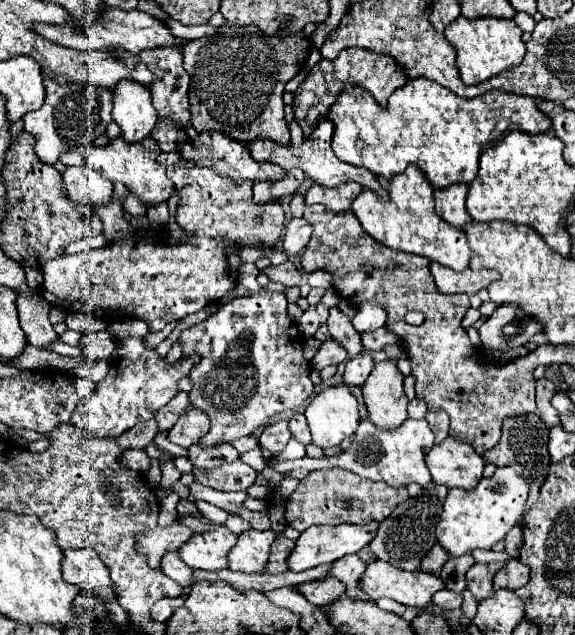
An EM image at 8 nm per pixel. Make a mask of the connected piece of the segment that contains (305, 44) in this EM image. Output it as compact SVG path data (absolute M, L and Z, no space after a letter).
M224 25L214 35L184 43L184 69L190 75L190 123L198 133L220 131L240 143L262 135L290 145L282 101L284 85L306 65L310 51L312 41L304 33L280 39L264 35L256 25Z

